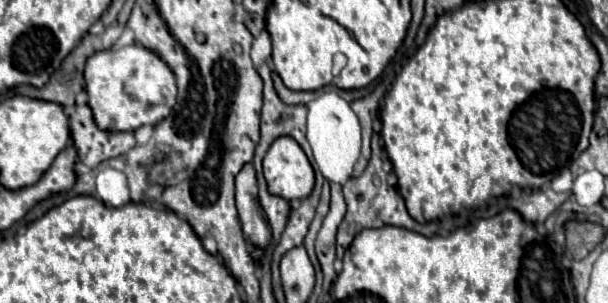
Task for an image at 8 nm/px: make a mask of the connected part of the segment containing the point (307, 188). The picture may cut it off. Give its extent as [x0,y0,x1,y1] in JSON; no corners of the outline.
[263,136,315,200]

